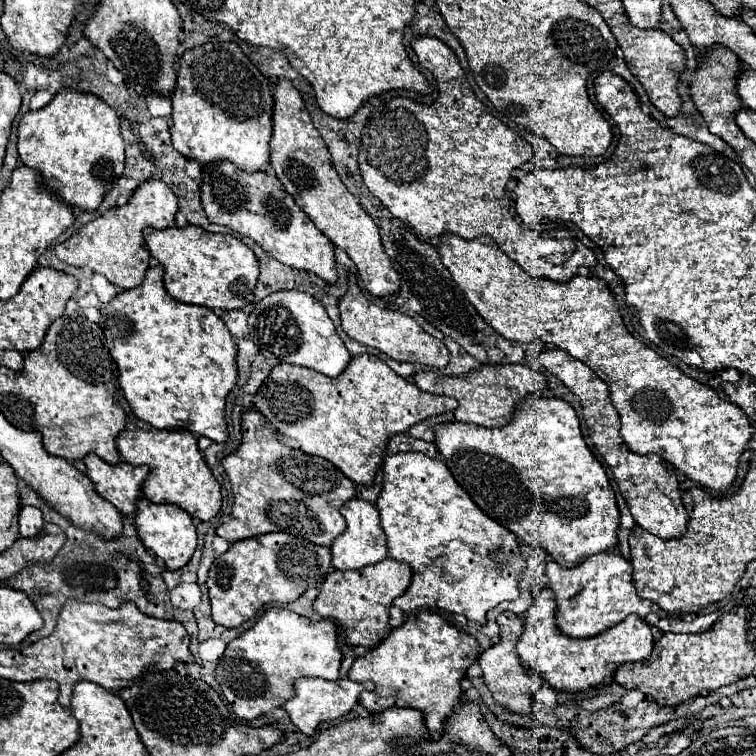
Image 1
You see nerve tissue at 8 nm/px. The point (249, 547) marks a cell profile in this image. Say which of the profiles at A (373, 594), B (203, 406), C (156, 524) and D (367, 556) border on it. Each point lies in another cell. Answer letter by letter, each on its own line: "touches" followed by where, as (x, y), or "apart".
A: touches (325, 579)
B: apart
C: apart
D: touches (330, 558)

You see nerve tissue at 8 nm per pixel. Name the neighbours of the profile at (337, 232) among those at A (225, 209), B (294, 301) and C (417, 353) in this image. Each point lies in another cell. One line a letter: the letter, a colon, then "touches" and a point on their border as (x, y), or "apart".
A: touches (304, 211)
B: apart
C: touches (365, 289)

